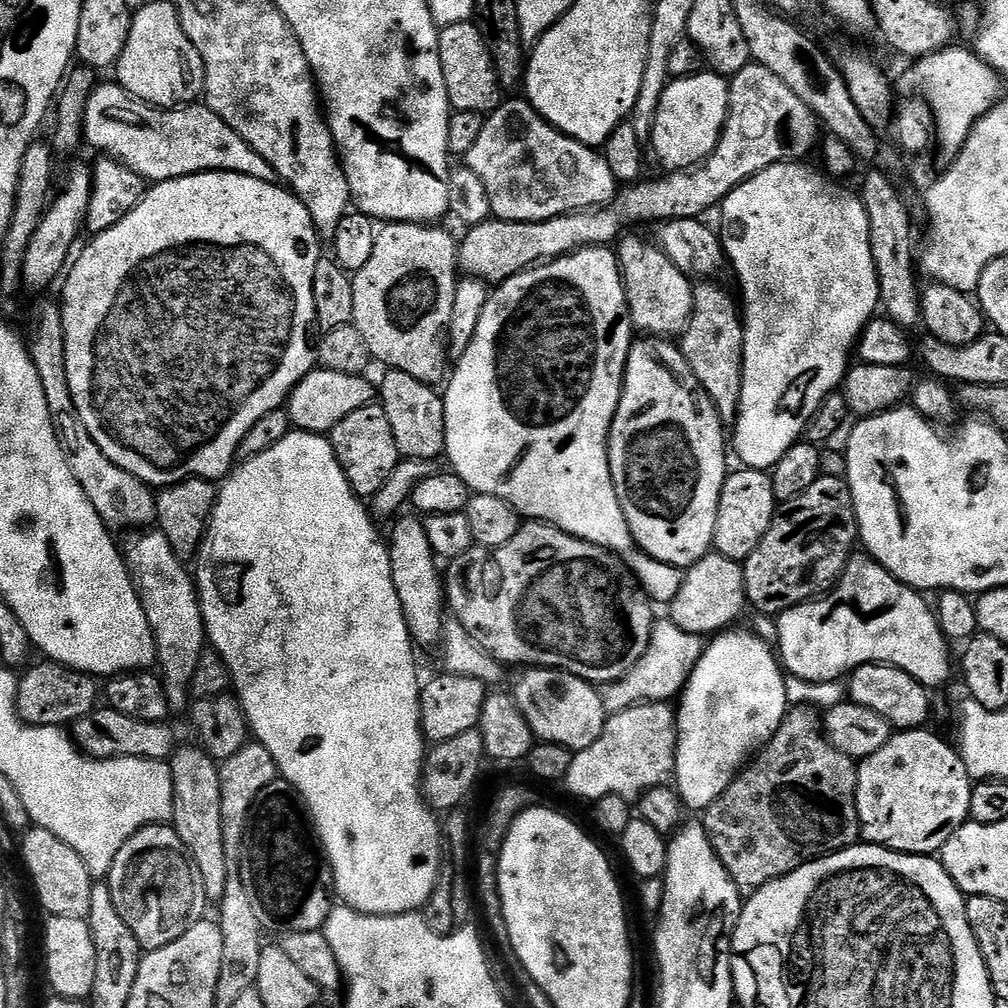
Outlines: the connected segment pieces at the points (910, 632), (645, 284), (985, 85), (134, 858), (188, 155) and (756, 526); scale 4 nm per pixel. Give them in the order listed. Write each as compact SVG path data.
M849 556L848 565L840 575L840 583L831 592L780 613L776 620L775 643L778 645L778 659L785 673L817 684L847 677L863 664L889 664L898 670L906 670L910 678L929 690L942 687L952 668L954 672L954 660L948 657L950 644L944 639L938 626L933 605L929 601L927 604L920 596L923 595L917 589L893 578L871 556Z
M627 236L619 241L618 263L633 329L648 338L683 337L692 317L693 281L681 274L655 243Z
M949 46L943 52L935 52L932 56L922 56L915 61L916 64L908 72L908 88L912 92L917 92L919 99L928 105L931 119L934 121L934 140L940 143L942 151L948 158L955 157L963 148L972 128L980 121L981 116L987 116L996 107L1001 99L1000 87L1002 81L997 76L994 69L989 64L985 64L979 56L968 52L964 48Z
M149 824L124 843L108 871L106 883L116 899L118 914L122 914L144 950L161 948L182 938L190 926L205 919L204 911L210 907L187 846L178 838L175 827L164 824Z
M97 83L88 99L88 109L84 112L84 140L92 143L105 157L119 160L127 165L132 172L143 176L145 181L159 182L162 180L177 180L183 176L196 176L199 172L237 172L259 180L277 179L276 172L240 137L232 127L218 114L214 114L207 106L181 106L171 110L154 108L137 100L121 88L119 83Z
M743 466L737 469L737 472L736 469L729 471L718 498L718 522L714 522L712 546L715 555L743 562L758 550L758 542L762 542L766 530L770 530L770 522L778 511L778 501L767 471Z

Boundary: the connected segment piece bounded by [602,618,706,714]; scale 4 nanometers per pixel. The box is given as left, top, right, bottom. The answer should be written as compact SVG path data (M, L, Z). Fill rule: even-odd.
M657 619L653 623L652 641L644 657L622 679L603 685L605 713L621 712L636 704L675 701L688 684L690 674L694 666L698 666L705 647L705 641L701 637L682 630L672 619Z

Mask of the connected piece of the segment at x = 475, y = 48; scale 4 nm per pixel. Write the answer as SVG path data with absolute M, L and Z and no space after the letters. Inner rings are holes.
M475 23L455 24L440 29L440 61L448 102L455 111L491 114L500 107L502 92L500 83L496 81L494 62Z

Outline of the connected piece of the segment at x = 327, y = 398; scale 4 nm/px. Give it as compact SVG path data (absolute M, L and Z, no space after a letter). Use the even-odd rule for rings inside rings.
M323 366L317 367L306 378L302 378L302 382L286 401L286 411L288 417L292 419L293 429L331 434L334 426L338 426L338 422L342 422L346 414L354 414L354 410L362 410L377 399L377 389L368 379L367 375L338 374Z

